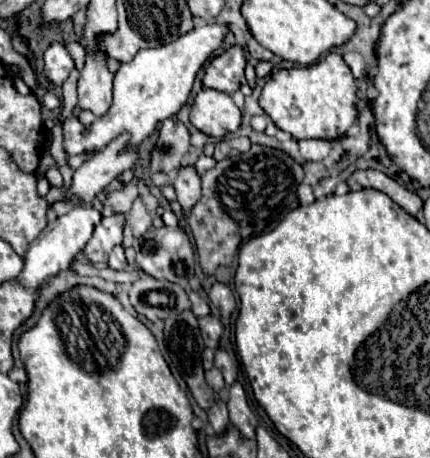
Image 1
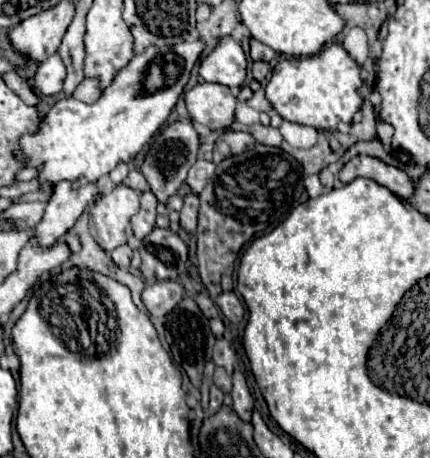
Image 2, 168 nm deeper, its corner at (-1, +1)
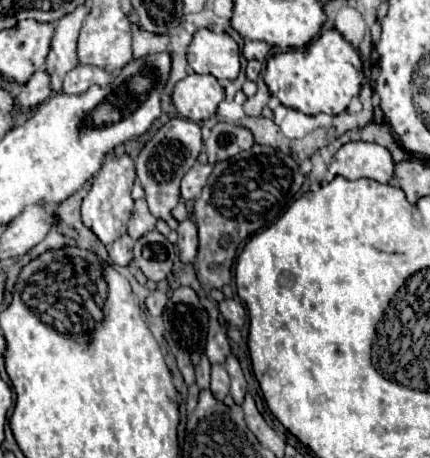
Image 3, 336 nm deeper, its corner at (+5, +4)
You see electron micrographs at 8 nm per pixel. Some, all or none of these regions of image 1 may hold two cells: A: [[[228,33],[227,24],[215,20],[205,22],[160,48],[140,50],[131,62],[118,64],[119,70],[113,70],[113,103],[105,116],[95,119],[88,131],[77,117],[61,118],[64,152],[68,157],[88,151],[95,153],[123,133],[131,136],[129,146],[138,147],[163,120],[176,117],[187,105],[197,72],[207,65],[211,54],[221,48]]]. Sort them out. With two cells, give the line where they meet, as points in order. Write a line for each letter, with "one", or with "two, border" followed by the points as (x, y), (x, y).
A: one

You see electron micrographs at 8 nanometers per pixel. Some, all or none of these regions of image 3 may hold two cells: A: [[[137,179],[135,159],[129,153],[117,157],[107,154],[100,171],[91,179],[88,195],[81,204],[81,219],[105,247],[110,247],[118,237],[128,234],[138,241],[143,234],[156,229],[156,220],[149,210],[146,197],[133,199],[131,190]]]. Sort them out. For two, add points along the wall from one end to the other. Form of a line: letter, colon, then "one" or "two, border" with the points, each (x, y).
A: two, border (134, 200), (126, 223), (127, 232)

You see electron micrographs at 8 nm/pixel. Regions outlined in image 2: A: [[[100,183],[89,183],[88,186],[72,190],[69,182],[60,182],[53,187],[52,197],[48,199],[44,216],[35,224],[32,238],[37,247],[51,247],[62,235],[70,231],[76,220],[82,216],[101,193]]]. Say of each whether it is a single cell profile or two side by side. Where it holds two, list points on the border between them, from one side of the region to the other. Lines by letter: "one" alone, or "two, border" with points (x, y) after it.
A: one

